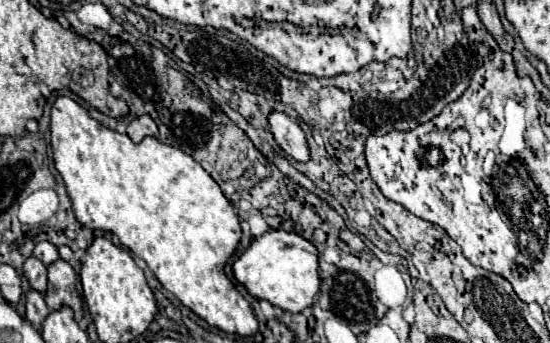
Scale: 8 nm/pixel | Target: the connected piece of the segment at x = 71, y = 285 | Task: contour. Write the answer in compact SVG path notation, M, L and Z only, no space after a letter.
M57 259L47 269L49 269L49 287L47 287L47 293L45 293L45 301L47 303L67 303L75 311L75 321L81 321L83 311L81 311L79 295L75 291L75 271L73 271L73 267L67 261Z

